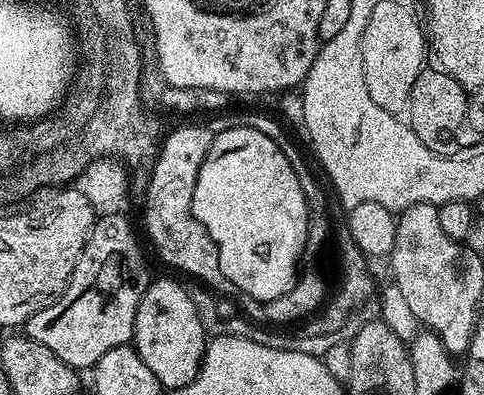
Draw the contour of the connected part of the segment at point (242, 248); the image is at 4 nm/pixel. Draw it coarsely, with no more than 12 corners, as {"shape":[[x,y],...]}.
{"shape":[[252,127],[213,134],[192,216],[241,296],[295,285],[298,173]]}

